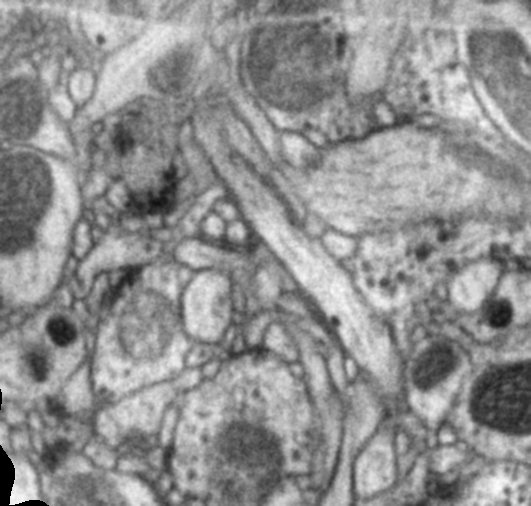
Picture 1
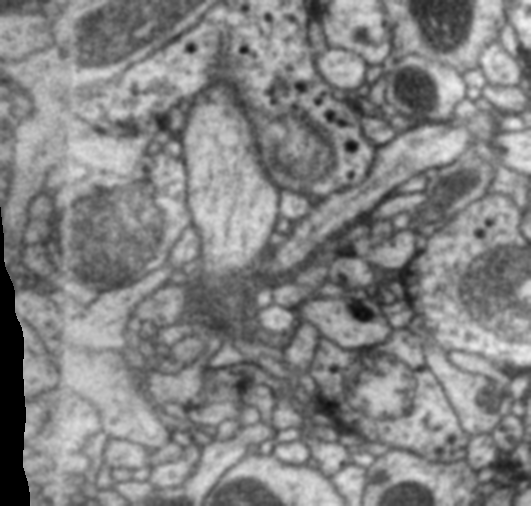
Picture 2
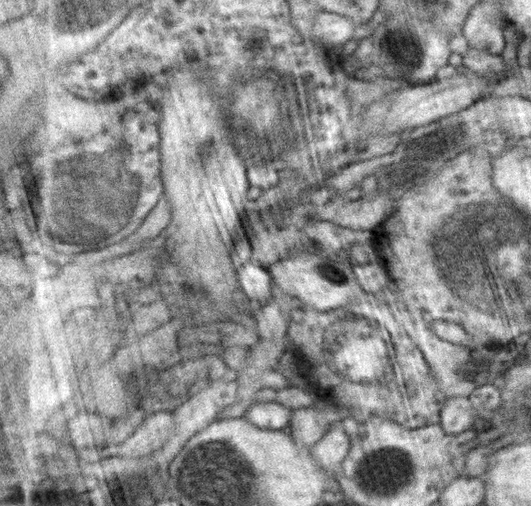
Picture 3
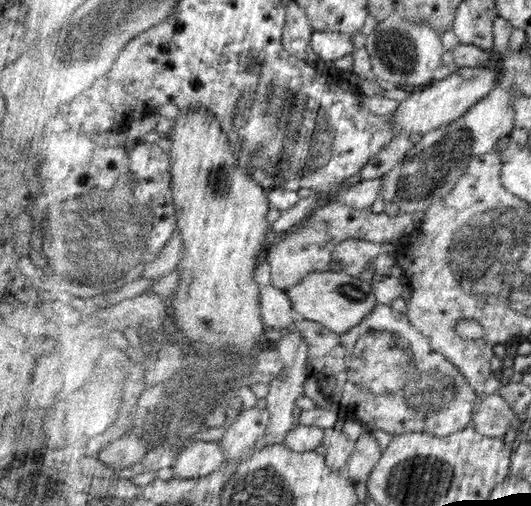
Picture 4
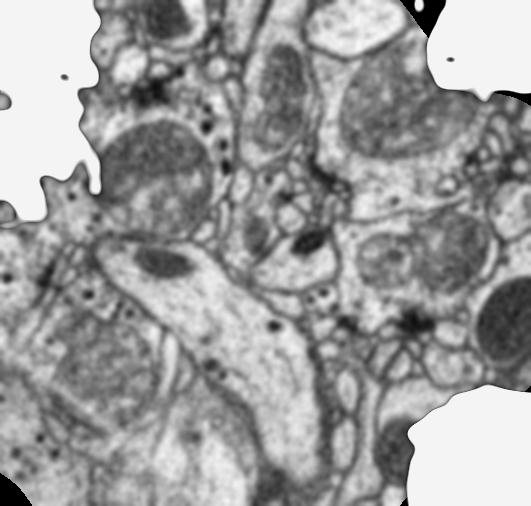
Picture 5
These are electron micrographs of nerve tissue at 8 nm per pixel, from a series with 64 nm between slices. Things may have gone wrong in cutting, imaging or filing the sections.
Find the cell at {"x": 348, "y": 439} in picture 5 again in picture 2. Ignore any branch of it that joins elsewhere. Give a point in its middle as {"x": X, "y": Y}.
{"x": 167, "y": 476}

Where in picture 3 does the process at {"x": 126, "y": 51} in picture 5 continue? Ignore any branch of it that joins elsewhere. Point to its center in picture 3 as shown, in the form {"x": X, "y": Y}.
{"x": 333, "y": 30}

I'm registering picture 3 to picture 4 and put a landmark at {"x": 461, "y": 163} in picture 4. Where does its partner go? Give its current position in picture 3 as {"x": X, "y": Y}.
{"x": 451, "y": 154}

